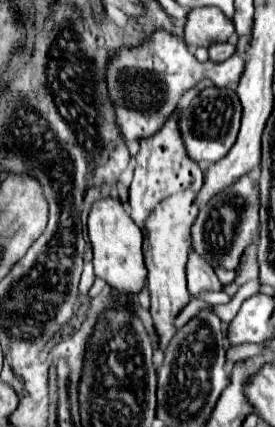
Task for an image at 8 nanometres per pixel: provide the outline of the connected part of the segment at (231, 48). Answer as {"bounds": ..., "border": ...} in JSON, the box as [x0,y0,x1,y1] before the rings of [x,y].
{"bounds":[208,43,236,63],"border":[[[214,43],[208,47],[208,55],[210,55],[210,61],[214,63],[220,63],[220,61],[226,61],[228,57],[232,57],[236,51],[236,45],[234,43]]]}

